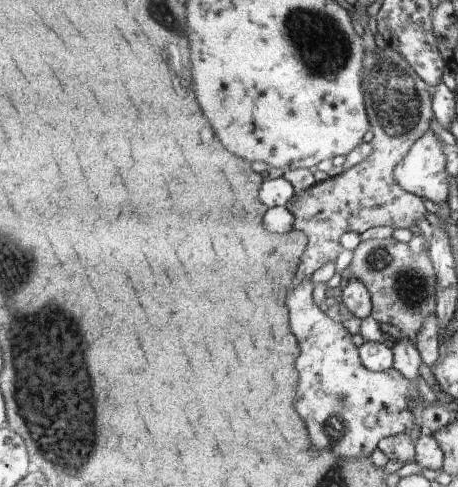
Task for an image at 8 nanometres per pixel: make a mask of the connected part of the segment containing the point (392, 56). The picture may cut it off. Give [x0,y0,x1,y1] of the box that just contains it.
[286,45,434,284]

